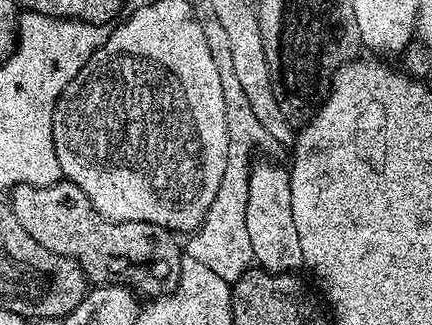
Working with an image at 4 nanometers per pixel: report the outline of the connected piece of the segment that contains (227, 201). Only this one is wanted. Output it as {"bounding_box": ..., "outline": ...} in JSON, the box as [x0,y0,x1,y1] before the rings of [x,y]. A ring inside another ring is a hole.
{"bounding_box":[184,19,272,283],"outline":[[[210,19],[203,24],[202,30],[204,31],[204,39],[208,39],[208,51],[216,63],[216,71],[220,74],[220,88],[224,90],[224,123],[228,123],[228,159],[224,167],[224,176],[220,179],[220,187],[216,190],[216,199],[212,199],[212,207],[208,209],[208,215],[204,215],[202,226],[185,238],[184,253],[185,256],[204,263],[204,267],[210,268],[216,275],[220,275],[220,279],[233,283],[239,281],[255,264],[245,222],[248,206],[248,179],[252,168],[250,156],[253,155],[254,149],[271,148],[272,142],[268,131],[264,131],[264,126],[256,120],[256,114],[252,112],[248,98],[244,95],[244,90],[240,88],[236,70],[232,64],[232,42],[228,40],[228,34],[225,33],[224,27],[220,27],[218,21]]]}

